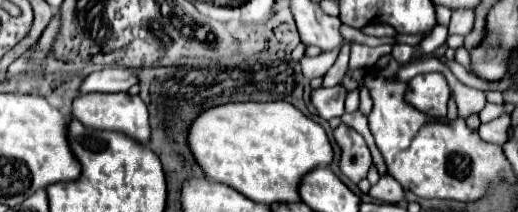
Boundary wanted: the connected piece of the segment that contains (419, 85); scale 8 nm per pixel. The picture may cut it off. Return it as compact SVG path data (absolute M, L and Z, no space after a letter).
M441 73L417 75L407 83L405 101L417 111L425 113L429 119L445 119L449 87Z

